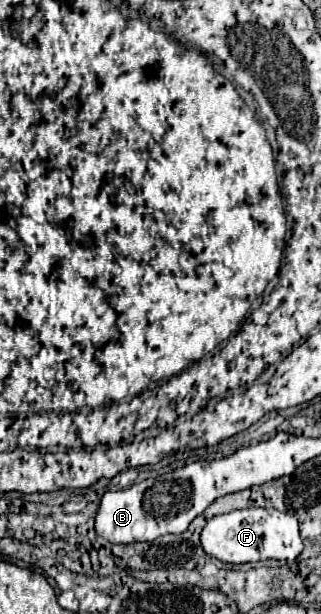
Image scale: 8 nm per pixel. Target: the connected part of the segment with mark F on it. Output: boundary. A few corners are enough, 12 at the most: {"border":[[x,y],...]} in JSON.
{"border":[[274,508],[214,516],[200,542],[228,564],[292,562],[298,520]]}

